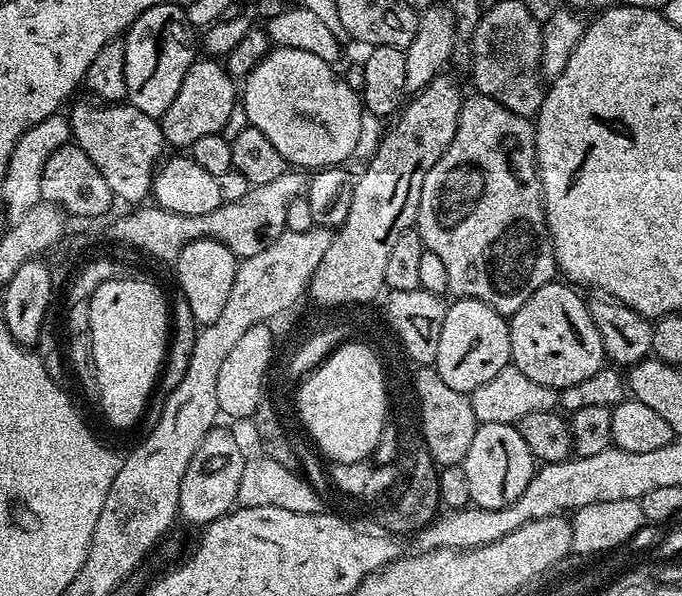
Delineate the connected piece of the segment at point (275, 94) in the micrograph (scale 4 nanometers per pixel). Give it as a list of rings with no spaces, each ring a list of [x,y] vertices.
[[[273,47],[252,67],[250,74],[243,77],[242,80],[242,112],[244,108],[244,116],[251,127],[262,130],[262,134],[266,134],[266,138],[270,138],[270,143],[273,144],[274,150],[278,150],[278,154],[282,154],[285,165],[291,166],[296,170],[319,170],[321,168],[331,168],[340,166],[345,163],[344,159],[355,150],[360,144],[360,131],[364,128],[364,120],[366,121],[366,112],[362,107],[361,97],[358,95],[357,89],[350,87],[344,81],[343,75],[331,63],[322,61],[315,54],[310,54],[309,51],[288,49],[281,47]]]

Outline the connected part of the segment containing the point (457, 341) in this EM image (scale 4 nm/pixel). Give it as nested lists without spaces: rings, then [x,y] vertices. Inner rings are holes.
[[[456,298],[448,304],[434,365],[446,386],[470,394],[478,386],[482,386],[482,382],[490,382],[490,378],[494,378],[498,370],[507,366],[511,358],[510,330],[505,317],[486,306],[486,302]]]

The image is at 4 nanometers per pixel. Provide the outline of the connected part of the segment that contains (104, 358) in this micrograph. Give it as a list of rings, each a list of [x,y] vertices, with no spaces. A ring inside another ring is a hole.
[[[137,278],[103,282],[87,302],[100,408],[114,427],[132,428],[139,422],[166,363],[170,347],[169,301],[164,301],[158,285]]]

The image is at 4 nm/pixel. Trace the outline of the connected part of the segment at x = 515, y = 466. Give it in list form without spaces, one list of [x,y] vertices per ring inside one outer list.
[[[490,422],[477,427],[462,467],[466,470],[472,504],[486,510],[498,510],[510,506],[510,502],[518,499],[522,490],[532,483],[534,457],[530,446],[522,442],[522,434],[516,424]]]

